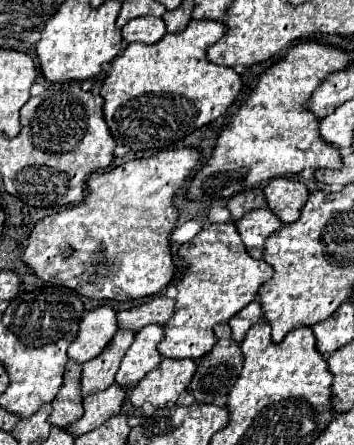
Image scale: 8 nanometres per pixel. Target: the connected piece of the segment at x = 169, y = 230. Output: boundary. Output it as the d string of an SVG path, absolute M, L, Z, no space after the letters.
M180 147L180 149L160 151L152 157L126 161L114 167L112 171L92 173L88 177L86 199L80 205L58 211L36 223L36 227L30 233L30 243L22 259L34 269L34 273L42 281L50 281L54 285L66 285L76 293L92 299L128 301L128 299L140 299L158 293L176 275L176 265L170 251L172 249L170 235L174 233L180 215L174 205L174 197L176 191L192 175L200 159L202 155L198 149Z

